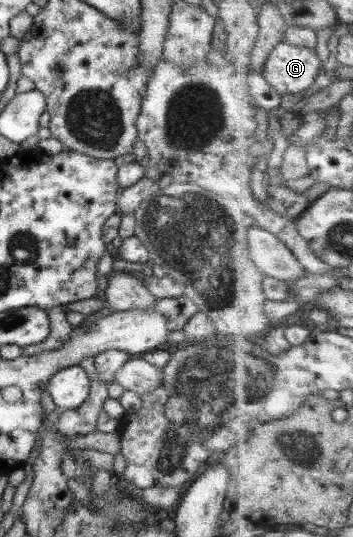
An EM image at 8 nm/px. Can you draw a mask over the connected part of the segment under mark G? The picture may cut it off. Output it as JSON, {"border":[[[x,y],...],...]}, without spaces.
{"border":[[[282,42],[270,54],[263,76],[280,94],[299,94],[311,88],[323,62],[309,47]]]}

